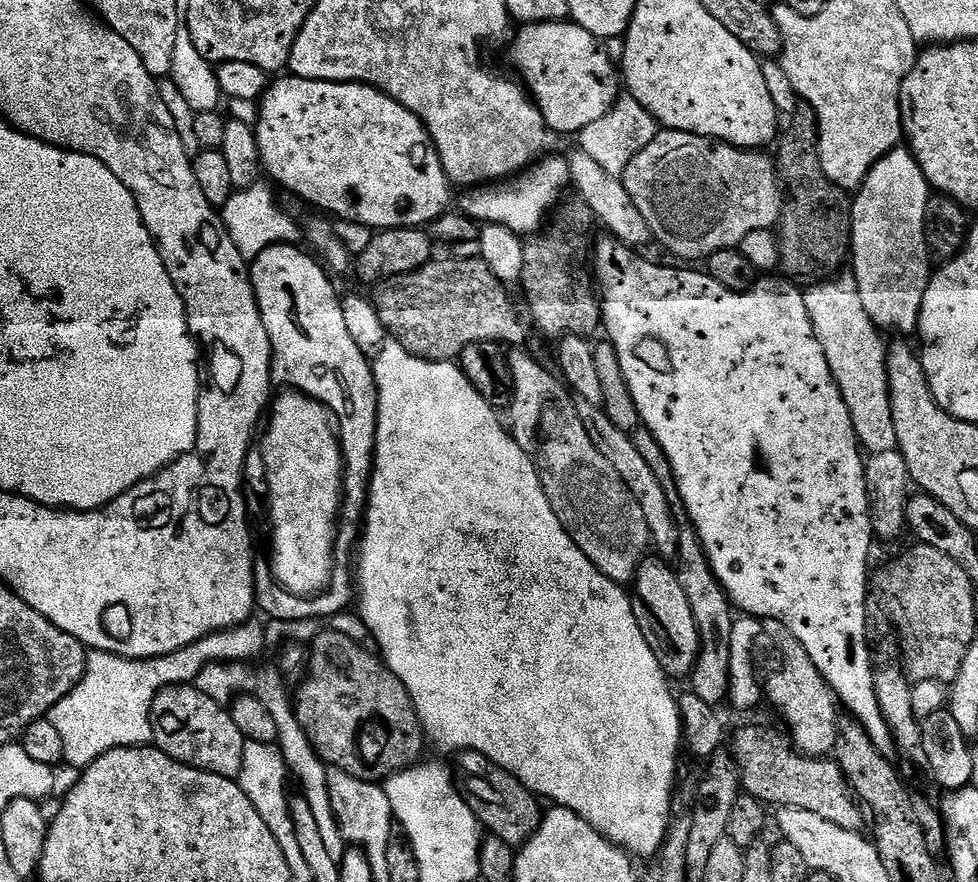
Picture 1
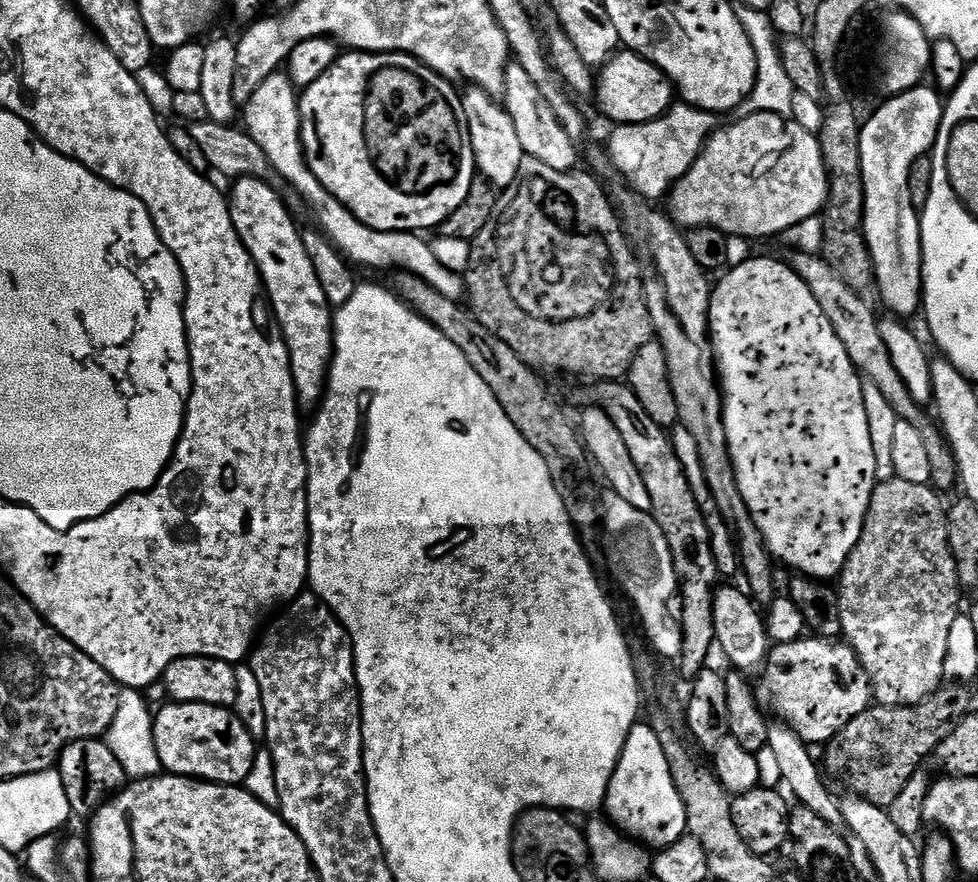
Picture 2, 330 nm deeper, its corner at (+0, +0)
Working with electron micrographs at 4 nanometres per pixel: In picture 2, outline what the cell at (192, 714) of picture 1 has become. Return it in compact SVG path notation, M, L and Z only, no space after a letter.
M165 703L161 712L155 713L152 729L154 746L158 750L160 767L173 776L191 776L193 780L202 780L209 784L243 785L250 774L250 766L258 751L257 741L253 740L250 730L242 726L232 708L219 708L213 704L177 704Z

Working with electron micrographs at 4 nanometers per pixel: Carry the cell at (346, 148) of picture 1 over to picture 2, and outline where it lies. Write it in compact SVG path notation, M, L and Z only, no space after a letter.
M348 50L337 59L336 63L331 64L314 82L306 89L303 89L300 96L300 137L304 143L304 157L308 159L308 169L350 210L360 221L373 228L376 232L415 232L423 233L423 228L439 229L440 223L462 202L466 202L466 194L470 194L470 186L477 180L476 159L474 150L470 146L470 130L466 122L464 113L464 101L461 93L456 93L457 85L453 81L447 80L444 76L439 76L432 68L427 68L421 60L415 60L413 56L407 56L401 52L357 52Z

